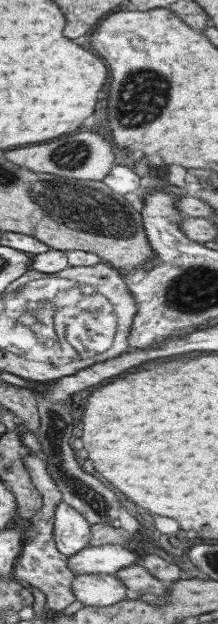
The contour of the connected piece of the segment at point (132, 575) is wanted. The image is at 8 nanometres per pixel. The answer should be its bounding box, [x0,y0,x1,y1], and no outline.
[113,564,172,599]

